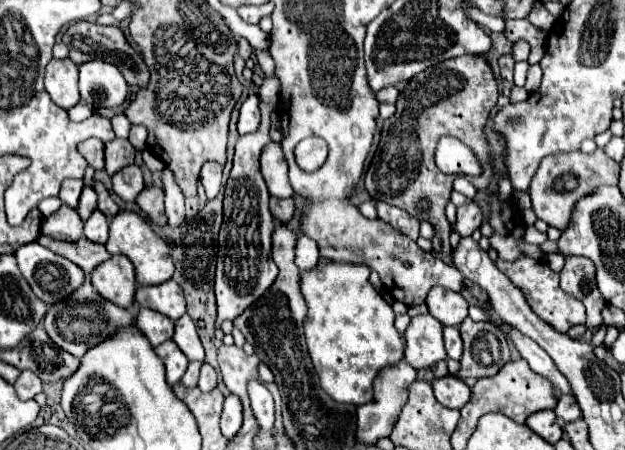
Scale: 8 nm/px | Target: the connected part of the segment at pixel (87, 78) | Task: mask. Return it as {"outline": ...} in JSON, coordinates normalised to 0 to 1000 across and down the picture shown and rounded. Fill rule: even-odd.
{"outline":[[[144,133],[125,147],[128,213],[144,240],[192,240],[205,213],[205,187],[192,156],[166,133]]]}

